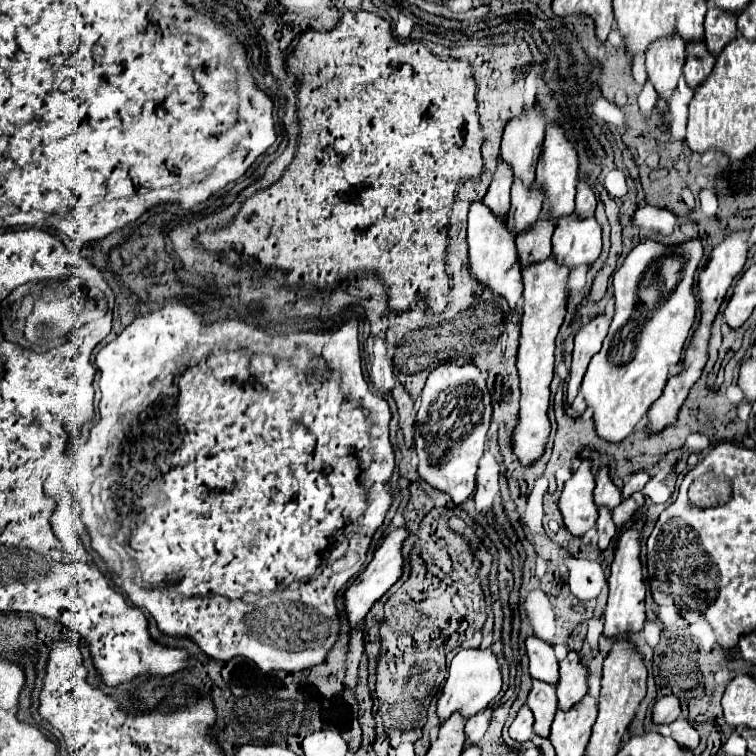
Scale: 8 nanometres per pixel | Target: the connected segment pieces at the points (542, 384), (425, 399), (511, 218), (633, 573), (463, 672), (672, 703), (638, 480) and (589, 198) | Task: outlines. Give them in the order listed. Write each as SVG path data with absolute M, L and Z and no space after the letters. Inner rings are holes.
M543 260L523 270L523 318L521 318L521 336L517 350L517 370L521 378L521 400L519 400L519 420L511 434L511 450L517 456L519 464L529 468L545 454L549 440L549 384L553 380L553 352L559 326L565 318L567 304L567 282L569 268L557 266L555 260Z
M473 362L463 366L441 364L429 374L421 394L421 408L417 412L417 422L415 422L415 452L419 458L419 476L429 486L451 496L455 506L463 504L475 490L475 472L483 456L489 420L491 420L491 394L485 388L483 374Z
M519 180L511 186L511 210L507 214L507 228L515 234L527 232L531 224L541 216L543 208L543 192L535 190L535 186L523 186Z
M641 520L625 530L617 540L617 552L615 560L611 564L611 576L609 576L609 600L605 608L605 628L603 636L615 638L619 634L639 632L645 624L645 584L643 584L643 572L639 562L639 532L641 532Z
M459 650L449 664L449 676L437 700L439 724L443 724L443 720L449 720L453 712L459 712L463 718L475 716L479 710L491 704L491 700L499 694L499 690L501 690L501 672L491 650Z
M667 696L667 698L661 698L661 700L655 702L651 720L653 720L653 724L671 724L671 722L673 722L675 718L679 718L679 716L681 716L679 698Z
M635 472L635 474L631 474L629 476L629 480L625 482L625 486L623 486L623 498L629 498L631 494L635 494L635 492L641 492L643 490L643 486L649 482L649 474L647 472Z
M581 178L577 184L577 196L575 196L575 216L593 216L593 212L595 212L595 194Z

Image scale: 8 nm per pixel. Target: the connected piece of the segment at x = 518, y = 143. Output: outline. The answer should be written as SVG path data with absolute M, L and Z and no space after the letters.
M533 108L531 112L523 112L519 118L511 120L505 126L505 134L501 140L501 160L511 164L513 180L519 176L523 184L533 184L535 166L541 154L545 136L545 118L541 108Z

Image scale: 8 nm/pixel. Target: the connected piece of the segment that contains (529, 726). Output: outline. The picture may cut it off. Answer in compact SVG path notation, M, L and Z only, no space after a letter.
M527 704L521 706L517 712L517 718L509 726L509 736L517 742L525 742L533 736L533 712L527 708Z

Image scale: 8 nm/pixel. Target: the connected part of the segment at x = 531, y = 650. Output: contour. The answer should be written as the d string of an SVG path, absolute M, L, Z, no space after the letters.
M537 636L525 638L525 648L529 656L529 674L531 678L543 680L547 684L555 684L559 680L559 666L553 654L553 646Z

